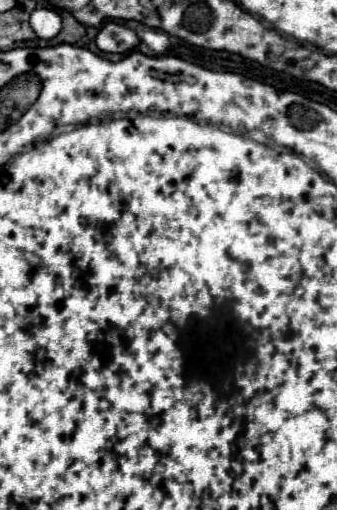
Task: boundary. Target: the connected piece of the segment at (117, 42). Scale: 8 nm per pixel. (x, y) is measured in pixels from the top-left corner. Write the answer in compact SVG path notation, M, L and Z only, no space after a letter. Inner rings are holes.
M109 22L101 28L101 32L97 34L95 38L99 50L103 52L111 52L111 54L125 54L125 52L131 52L135 46L139 46L139 36L129 30L127 26L123 24L115 24L115 22Z

